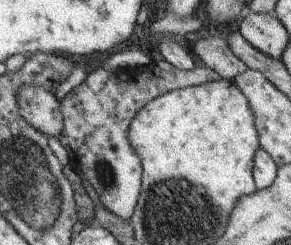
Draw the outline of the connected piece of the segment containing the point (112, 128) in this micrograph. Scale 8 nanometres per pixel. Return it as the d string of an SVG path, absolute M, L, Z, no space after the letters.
M196 66L189 72L184 70L171 70L171 72L159 71L156 67L145 68L143 72L125 69L96 69L86 77L85 81L77 85L67 97L61 101L64 116L63 134L61 144L67 150L68 158L77 170L78 177L84 177L91 188L95 190L101 201L102 210L111 210L113 214L121 216L123 220L132 222L141 196L144 184L144 168L139 154L131 146L130 131L131 122L137 118L137 114L155 100L156 97L166 92L191 88L191 86L216 83L222 80L222 76L205 66Z

